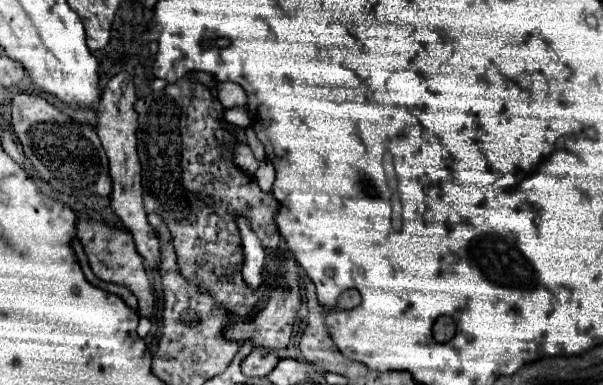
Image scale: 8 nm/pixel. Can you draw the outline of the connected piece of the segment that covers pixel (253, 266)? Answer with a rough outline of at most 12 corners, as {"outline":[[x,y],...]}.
{"outline":[[240,220],[244,232],[244,268],[248,284],[260,284],[266,252],[252,236],[248,224]]}

